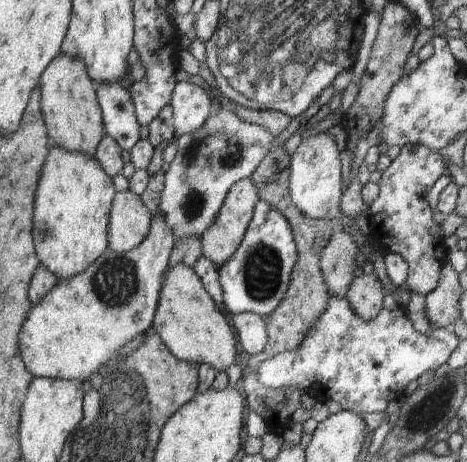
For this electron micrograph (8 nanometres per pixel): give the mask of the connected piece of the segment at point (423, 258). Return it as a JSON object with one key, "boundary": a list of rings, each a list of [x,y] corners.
{"boundary":[[[409,143],[401,147],[399,155],[391,161],[389,167],[382,171],[379,180],[380,193],[368,207],[366,214],[370,228],[370,236],[381,246],[381,251],[397,253],[404,258],[408,264],[408,277],[406,288],[410,292],[417,292],[421,296],[431,294],[437,288],[438,280],[442,266],[448,260],[448,250],[445,245],[446,236],[442,232],[441,224],[433,217],[434,212],[427,202],[427,194],[437,179],[447,174],[447,160],[445,160],[439,151],[433,150],[428,146]]]}

